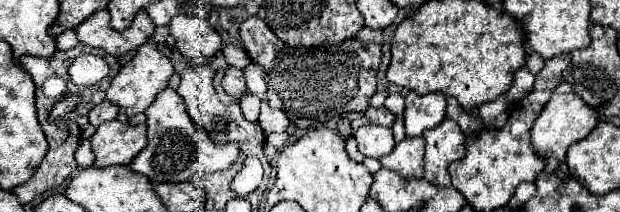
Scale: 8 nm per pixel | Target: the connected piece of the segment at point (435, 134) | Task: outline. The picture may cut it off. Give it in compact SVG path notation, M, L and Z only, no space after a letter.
M445 118L439 126L425 130L425 180L435 186L449 186L447 166L465 156L463 134L457 122Z

